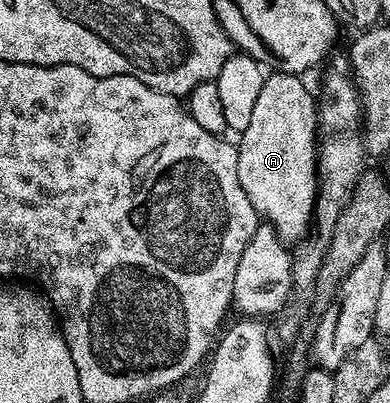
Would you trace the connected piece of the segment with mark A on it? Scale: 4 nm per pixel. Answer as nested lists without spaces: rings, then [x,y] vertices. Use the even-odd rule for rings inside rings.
[[[290,72],[268,75],[261,94],[257,94],[249,126],[245,126],[237,140],[241,190],[245,190],[255,211],[275,227],[285,242],[299,242],[308,235],[315,214],[315,192],[319,188],[317,100],[299,80],[302,79]]]

